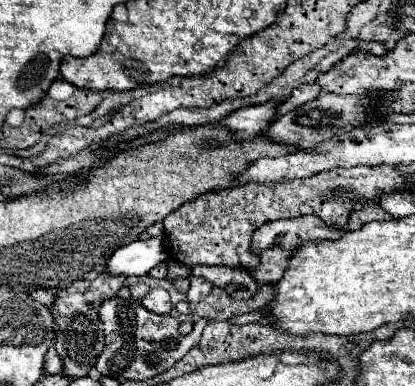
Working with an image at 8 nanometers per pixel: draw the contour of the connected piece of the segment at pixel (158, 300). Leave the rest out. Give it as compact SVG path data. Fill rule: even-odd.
M151 288L151 292L141 300L141 306L155 314L169 314L173 308L169 292L165 288Z

